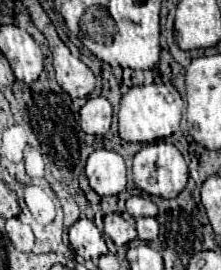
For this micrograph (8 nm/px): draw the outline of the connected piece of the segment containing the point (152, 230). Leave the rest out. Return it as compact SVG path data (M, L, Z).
M139 217L136 219L136 229L141 241L153 241L159 236L159 222L156 217Z

